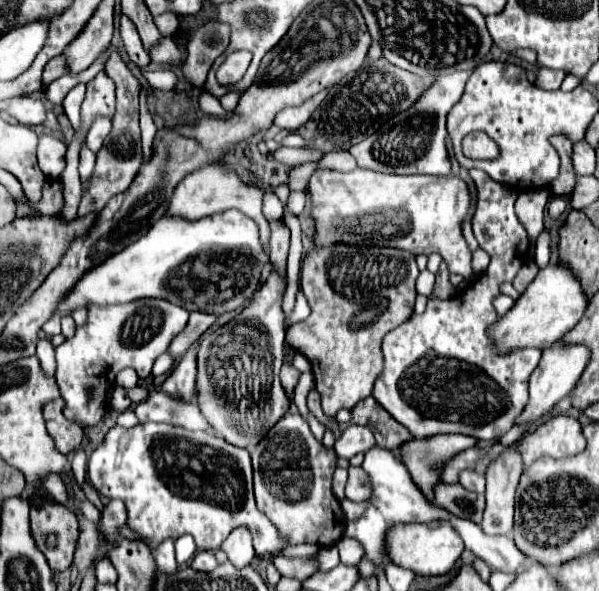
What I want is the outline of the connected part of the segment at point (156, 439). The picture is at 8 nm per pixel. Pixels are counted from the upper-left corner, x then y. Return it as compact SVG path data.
M140 423L132 429L112 427L88 461L88 477L104 497L122 499L128 511L128 527L138 533L154 551L164 539L178 539L190 533L198 549L216 551L236 527L250 527L254 533L254 549L258 555L278 555L290 543L280 535L276 525L258 511L252 493L252 465L250 453L242 447L230 445L214 433L186 431L166 423Z

